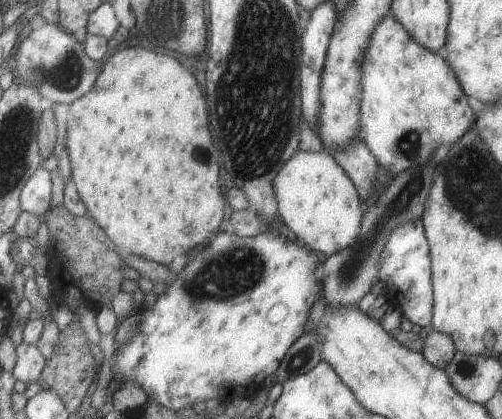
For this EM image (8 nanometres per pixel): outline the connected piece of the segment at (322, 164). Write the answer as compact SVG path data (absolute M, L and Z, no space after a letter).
M295 151L275 174L271 187L277 202L277 213L283 224L297 236L298 242L308 249L319 253L324 258L333 255L335 251L349 247L357 239L362 217L361 209L359 209L361 201L345 171L337 165L328 152Z

